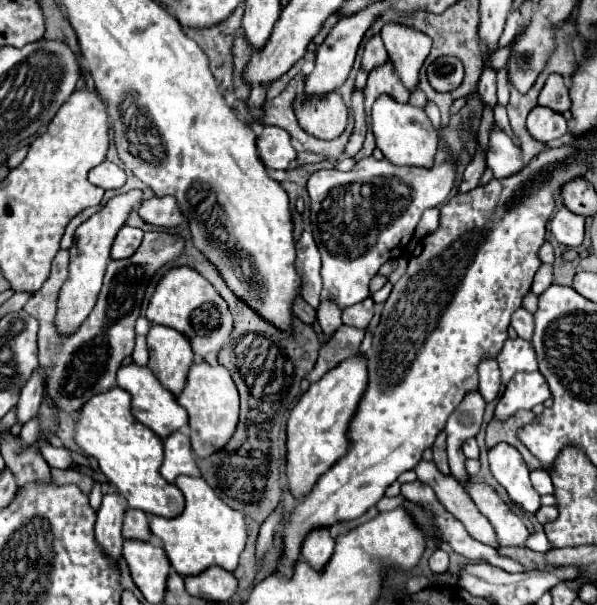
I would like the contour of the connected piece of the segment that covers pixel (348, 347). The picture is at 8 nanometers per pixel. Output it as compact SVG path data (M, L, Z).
M341 326L333 338L321 348L319 352L319 360L315 364L315 368L309 372L307 380L313 384L317 382L325 372L333 370L335 366L339 366L343 360L355 356L359 352L359 344L365 336L365 330L353 328L353 326Z

